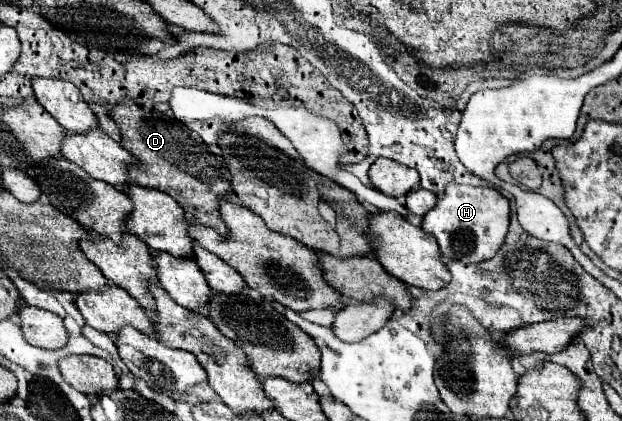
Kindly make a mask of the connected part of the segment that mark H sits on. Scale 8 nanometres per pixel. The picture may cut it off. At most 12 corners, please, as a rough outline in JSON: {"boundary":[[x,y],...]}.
{"boundary":[[448,184],[422,228],[444,258],[482,262],[506,238],[498,190]]}

